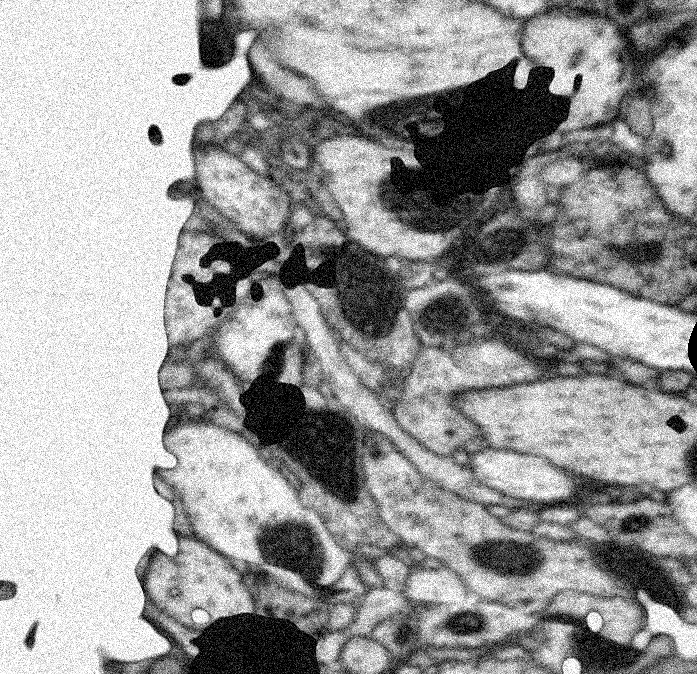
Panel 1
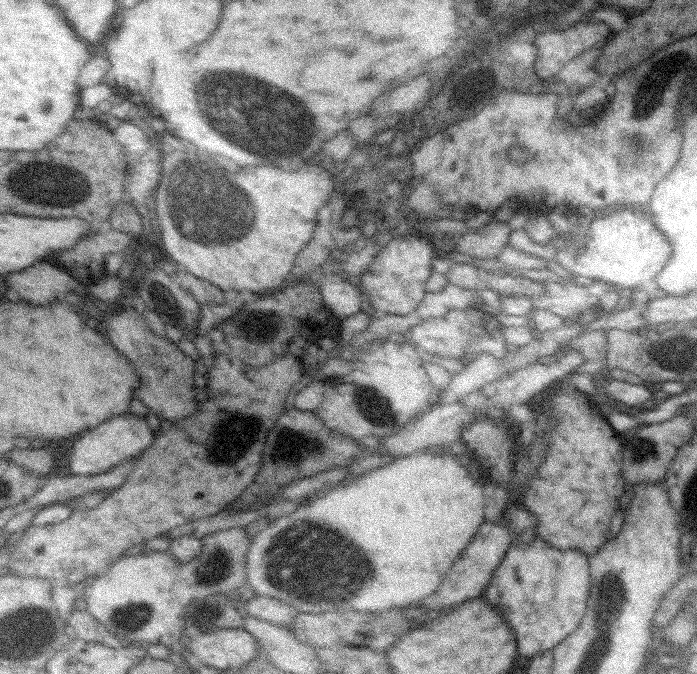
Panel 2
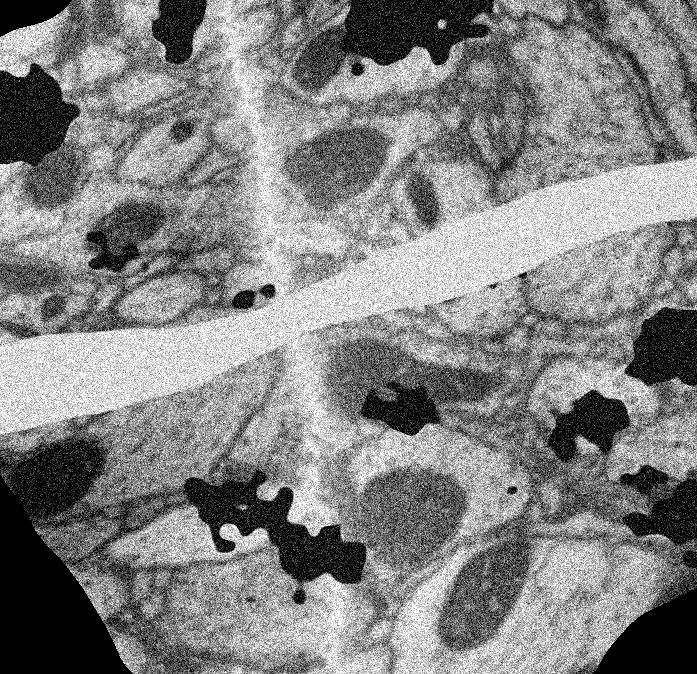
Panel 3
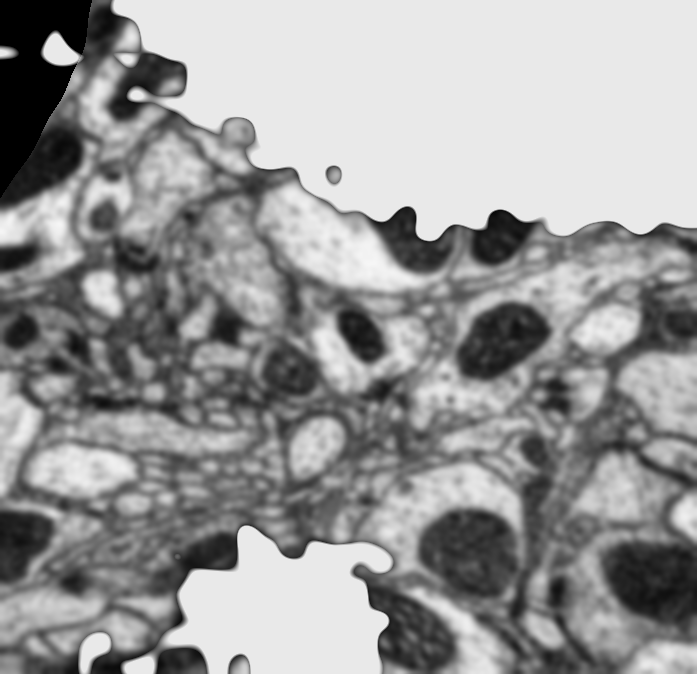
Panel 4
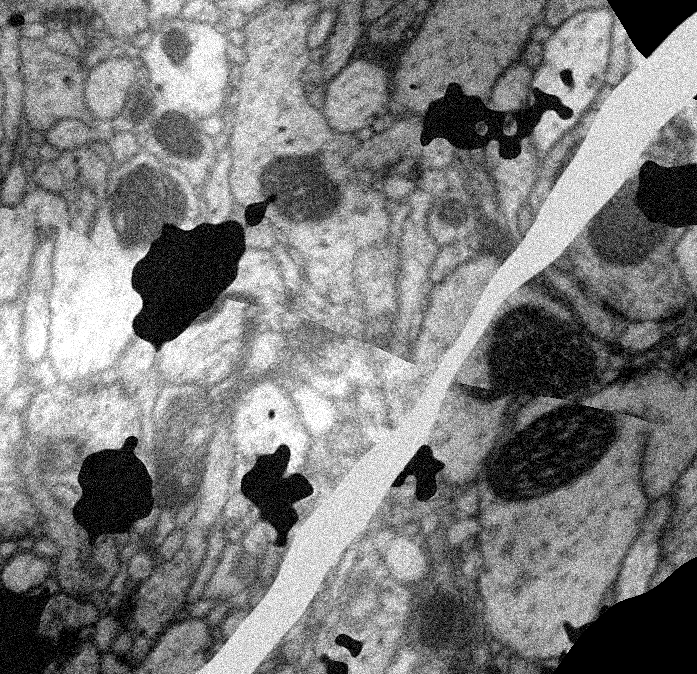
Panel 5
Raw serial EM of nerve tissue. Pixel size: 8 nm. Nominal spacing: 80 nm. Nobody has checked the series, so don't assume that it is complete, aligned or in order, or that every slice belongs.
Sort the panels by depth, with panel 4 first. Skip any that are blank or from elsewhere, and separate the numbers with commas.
4, 5, 2, 1, 3

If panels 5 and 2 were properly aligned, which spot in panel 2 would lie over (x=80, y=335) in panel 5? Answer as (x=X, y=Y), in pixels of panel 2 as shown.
(x=455, y=510)

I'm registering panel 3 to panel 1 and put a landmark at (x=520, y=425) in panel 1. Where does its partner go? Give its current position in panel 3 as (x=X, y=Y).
(x=215, y=396)

